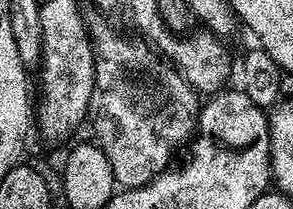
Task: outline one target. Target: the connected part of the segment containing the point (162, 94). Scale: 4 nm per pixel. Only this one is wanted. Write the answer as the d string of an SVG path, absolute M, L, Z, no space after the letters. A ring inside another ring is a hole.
M104 20L91 22L88 30L94 44L94 84L88 112L88 127L90 123L98 148L104 153L104 157L108 157L108 165L112 165L115 184L122 189L143 187L171 166L170 158L177 153L181 143L191 142L200 110L199 92L188 89L184 85L181 71L171 66L165 58L159 57L149 46L141 42L129 43L124 36L117 35Z

